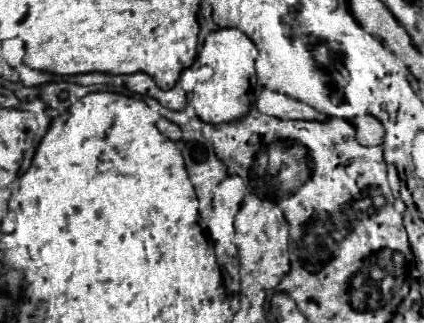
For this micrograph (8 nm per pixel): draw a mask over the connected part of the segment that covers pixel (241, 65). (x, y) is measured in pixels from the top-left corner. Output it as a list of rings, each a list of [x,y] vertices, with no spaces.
[[[219,28],[217,34],[207,34],[207,40],[203,40],[203,48],[199,52],[199,64],[211,66],[215,74],[211,80],[199,82],[189,94],[189,104],[201,120],[211,124],[231,122],[243,118],[251,110],[253,102],[249,98],[249,80],[253,76],[255,56],[255,44],[239,28]]]

